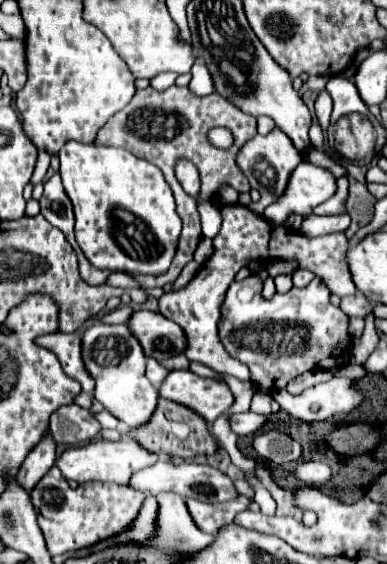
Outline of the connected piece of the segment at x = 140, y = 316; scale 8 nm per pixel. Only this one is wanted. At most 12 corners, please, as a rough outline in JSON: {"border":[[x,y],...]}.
{"border":[[136,311],[128,325],[146,355],[186,351],[182,327],[162,313]]}

